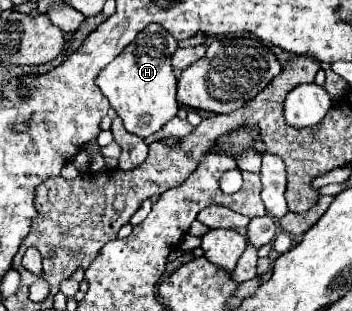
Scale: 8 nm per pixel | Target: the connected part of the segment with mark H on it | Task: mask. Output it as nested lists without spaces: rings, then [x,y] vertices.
[[[157,23],[145,27],[137,39],[127,45],[121,55],[117,55],[97,79],[97,87],[107,97],[109,105],[123,119],[123,127],[137,135],[149,137],[157,133],[169,119],[173,119],[179,111],[179,103],[175,99],[177,79],[171,67],[171,55],[175,53],[175,39]]]

